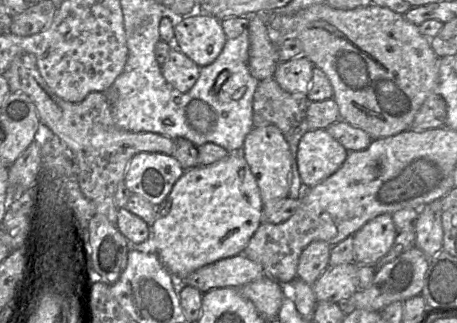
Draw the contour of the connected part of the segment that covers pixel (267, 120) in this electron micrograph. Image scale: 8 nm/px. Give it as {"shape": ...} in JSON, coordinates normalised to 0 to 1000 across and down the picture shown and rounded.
{"shape":[[[597,238],[569,251],[554,300],[554,390],[604,390],[632,449],[637,474],[637,560],[630,613],[635,616],[656,616],[667,579],[652,529],[650,471],[659,427],[676,406],[670,350],[678,319],[670,291],[621,282]]]}

